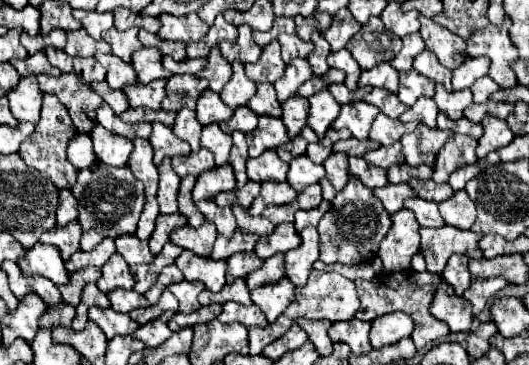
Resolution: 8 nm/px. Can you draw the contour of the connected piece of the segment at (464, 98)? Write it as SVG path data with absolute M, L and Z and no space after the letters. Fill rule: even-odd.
M437 85L435 87L435 103L439 107L441 113L445 113L449 119L457 121L463 117L463 109L467 105L473 103L473 97L471 97L471 91L469 89L463 89L463 91L445 91L443 85Z

